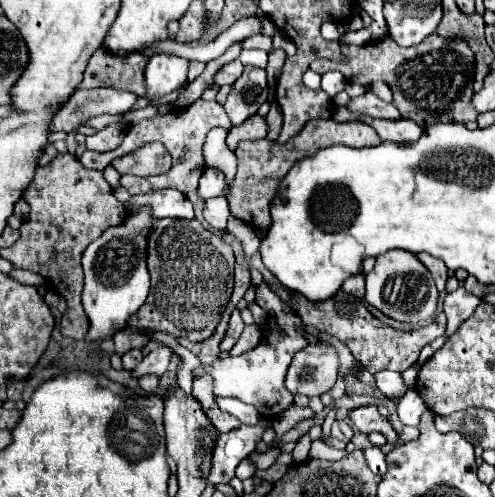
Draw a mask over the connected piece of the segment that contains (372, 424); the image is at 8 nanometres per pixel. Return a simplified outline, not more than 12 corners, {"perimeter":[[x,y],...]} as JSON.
{"perimeter":[[363,406],[349,412],[355,426],[369,434],[381,432],[389,444],[399,434],[377,406]]}

